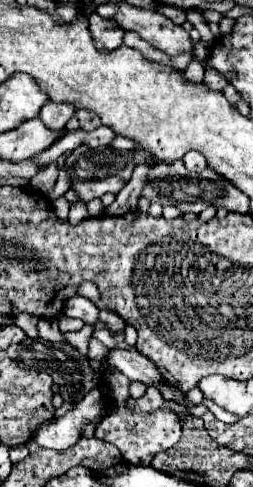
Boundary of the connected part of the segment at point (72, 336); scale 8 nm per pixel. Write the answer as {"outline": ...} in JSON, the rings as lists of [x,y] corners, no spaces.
{"outline":[[[84,325],[84,329],[80,329],[80,331],[76,331],[76,333],[64,333],[64,339],[68,341],[68,343],[72,343],[72,345],[76,345],[76,349],[80,351],[80,353],[88,353],[88,339],[90,339],[90,335],[92,335],[92,327],[90,325]]]}

